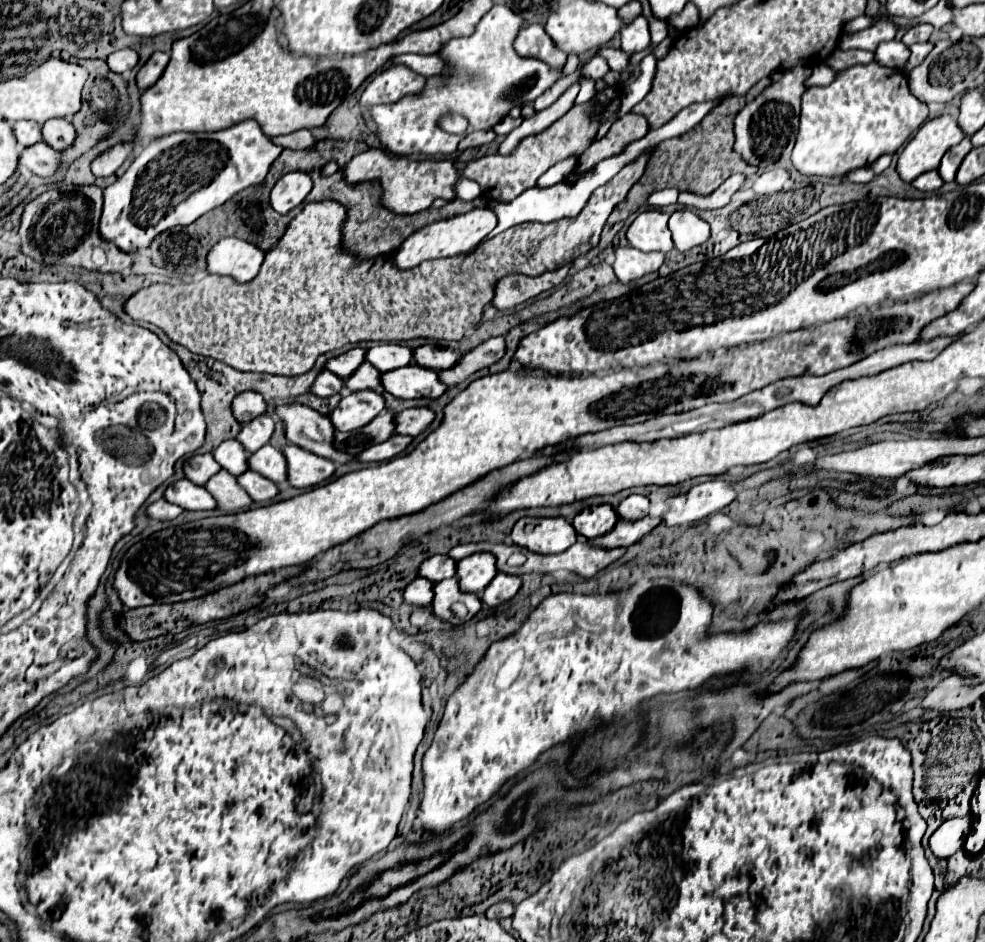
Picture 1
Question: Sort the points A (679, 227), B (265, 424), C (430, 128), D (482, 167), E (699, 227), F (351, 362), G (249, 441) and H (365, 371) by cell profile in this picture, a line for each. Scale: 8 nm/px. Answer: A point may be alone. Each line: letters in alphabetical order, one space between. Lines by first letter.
A E
B G
C
D
F
H

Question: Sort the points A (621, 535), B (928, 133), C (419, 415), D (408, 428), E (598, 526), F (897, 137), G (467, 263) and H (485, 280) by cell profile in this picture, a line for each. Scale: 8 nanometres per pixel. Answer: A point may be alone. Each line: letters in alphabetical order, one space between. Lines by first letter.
A
B
C D
E
F
G H

